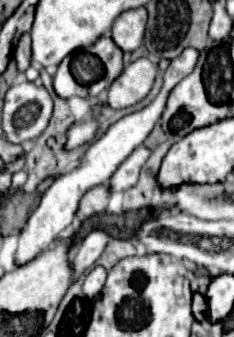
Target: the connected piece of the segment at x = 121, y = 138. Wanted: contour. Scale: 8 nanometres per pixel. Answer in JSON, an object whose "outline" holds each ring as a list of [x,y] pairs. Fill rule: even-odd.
{"outline":[[[192,47],[190,49],[184,49],[174,61],[170,61],[170,67],[164,71],[164,83],[162,83],[160,93],[156,95],[156,99],[150,105],[146,105],[144,109],[134,111],[134,113],[122,117],[120,121],[116,121],[114,125],[110,125],[108,131],[100,139],[96,139],[94,143],[90,143],[90,147],[86,149],[86,153],[78,161],[78,167],[74,167],[72,171],[68,171],[68,173],[64,173],[64,175],[60,175],[60,177],[54,179],[54,183],[42,195],[42,201],[40,201],[38,209],[30,215],[26,227],[20,233],[20,241],[18,241],[18,249],[16,249],[16,261],[18,261],[18,265],[28,263],[30,259],[34,259],[34,255],[38,251],[42,251],[44,247],[48,247],[72,223],[72,219],[76,217],[76,211],[78,211],[78,205],[80,205],[80,199],[84,197],[84,193],[92,185],[106,183],[116,173],[116,169],[128,159],[128,155],[146,141],[146,137],[152,133],[154,125],[160,121],[160,117],[162,117],[162,113],[166,109],[166,101],[170,97],[170,91],[174,89],[174,85],[180,79],[184,79],[188,73],[192,73],[192,67],[196,65],[196,61],[198,61],[198,51],[192,49]]]}

